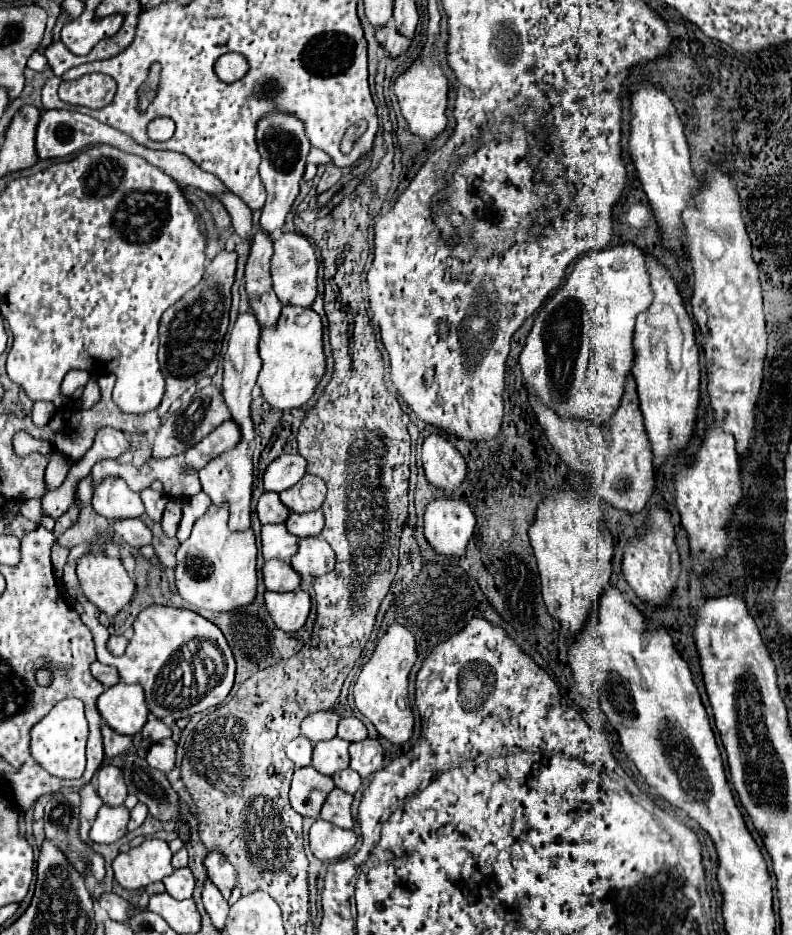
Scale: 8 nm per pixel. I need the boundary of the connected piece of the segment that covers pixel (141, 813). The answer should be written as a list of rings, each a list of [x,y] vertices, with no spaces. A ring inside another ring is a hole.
[[[136,805],[132,811],[130,811],[130,823],[128,823],[128,831],[134,831],[136,827],[140,827],[142,823],[144,823],[144,819],[146,819],[146,815],[148,815],[148,809],[144,807],[144,805]]]

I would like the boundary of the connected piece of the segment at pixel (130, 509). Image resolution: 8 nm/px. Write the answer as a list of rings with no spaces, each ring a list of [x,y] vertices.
[[[106,479],[94,491],[92,507],[98,515],[114,521],[122,519],[138,519],[144,515],[144,503],[138,493],[130,491],[124,481]]]

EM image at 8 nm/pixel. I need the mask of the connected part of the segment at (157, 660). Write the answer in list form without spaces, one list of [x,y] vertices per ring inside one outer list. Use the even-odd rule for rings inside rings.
[[[152,605],[148,609],[144,609],[134,621],[134,637],[130,639],[130,643],[126,647],[126,653],[122,657],[115,657],[106,649],[105,638],[110,635],[106,627],[96,617],[83,613],[81,614],[81,620],[92,632],[97,660],[104,665],[114,665],[124,683],[142,685],[144,695],[146,695],[146,705],[158,719],[190,717],[190,715],[186,715],[188,709],[176,711],[176,709],[170,709],[170,705],[166,705],[166,687],[168,687],[168,681],[170,681],[168,675],[176,675],[178,659],[180,659],[178,651],[180,651],[182,645],[186,645],[190,639],[206,639],[206,641],[218,645],[224,659],[232,659],[230,647],[228,647],[226,639],[222,637],[220,629],[216,625],[212,625],[208,619],[204,619],[198,613],[188,611],[188,609],[176,609],[176,607],[164,605]]]

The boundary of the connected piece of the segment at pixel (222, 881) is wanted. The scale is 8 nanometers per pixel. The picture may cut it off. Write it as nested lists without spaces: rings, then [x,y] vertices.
[[[210,851],[206,855],[206,859],[204,859],[204,865],[208,869],[208,877],[222,891],[224,899],[228,899],[230,893],[232,893],[232,887],[236,883],[236,871],[234,871],[234,867],[218,851]]]

